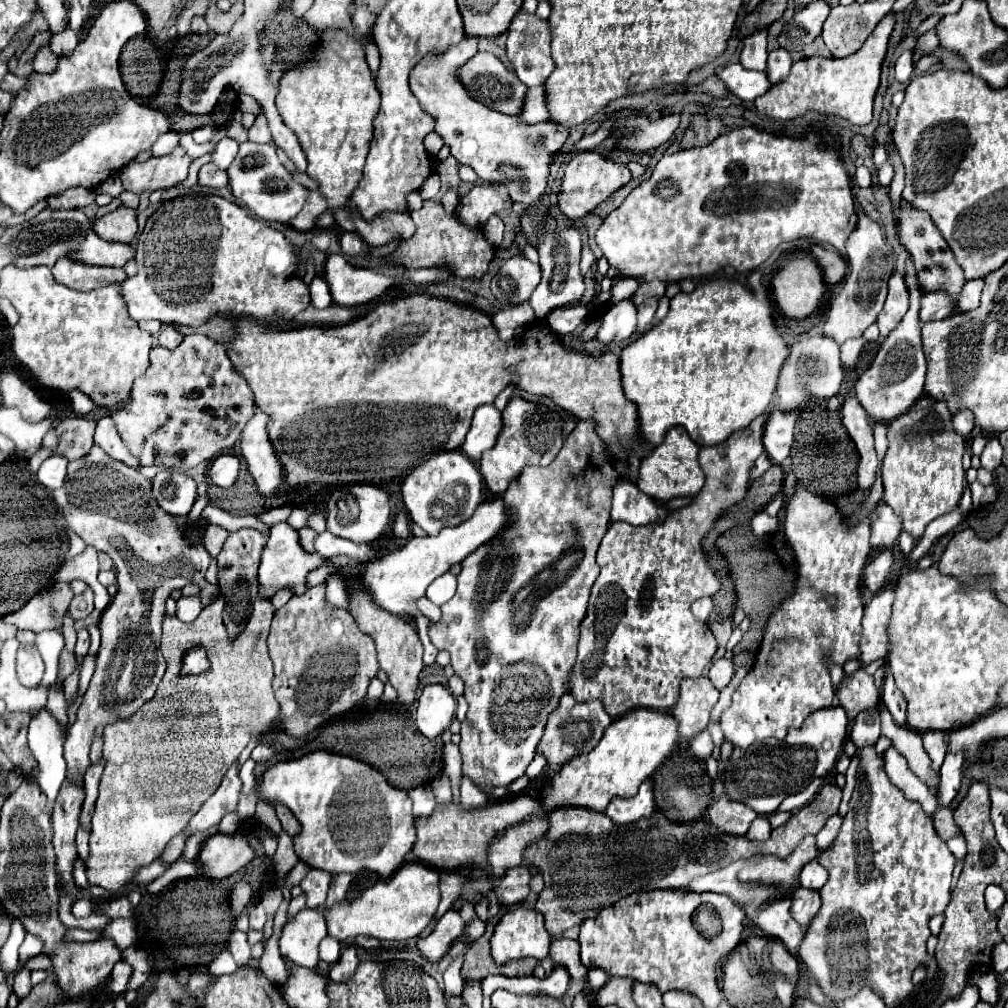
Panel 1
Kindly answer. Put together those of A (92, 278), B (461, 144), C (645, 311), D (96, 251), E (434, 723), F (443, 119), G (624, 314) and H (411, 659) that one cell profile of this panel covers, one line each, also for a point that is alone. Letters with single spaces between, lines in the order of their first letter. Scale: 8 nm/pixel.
A
B F
C
D
E
G
H

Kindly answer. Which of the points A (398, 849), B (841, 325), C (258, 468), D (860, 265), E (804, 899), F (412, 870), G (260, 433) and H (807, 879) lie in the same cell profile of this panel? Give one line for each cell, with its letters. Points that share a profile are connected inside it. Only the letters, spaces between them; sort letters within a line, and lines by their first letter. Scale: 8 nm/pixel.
A
B D
C G
E
F
H

